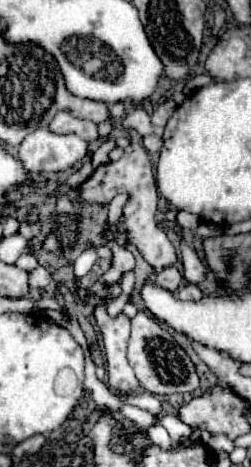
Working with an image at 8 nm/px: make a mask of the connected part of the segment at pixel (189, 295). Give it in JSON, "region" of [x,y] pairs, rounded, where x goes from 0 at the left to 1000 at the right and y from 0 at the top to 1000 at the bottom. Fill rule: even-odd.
{"region":[[[733,606],[725,619],[701,623],[701,636],[725,640],[725,645],[797,645],[805,640],[805,623],[765,606]]]}

